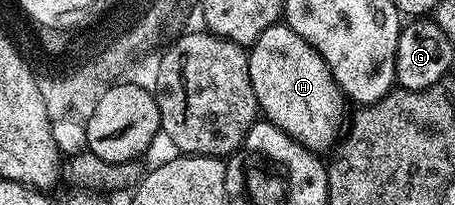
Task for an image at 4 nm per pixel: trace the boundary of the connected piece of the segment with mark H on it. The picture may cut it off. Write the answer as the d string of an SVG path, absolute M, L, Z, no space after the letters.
M275 24L260 32L248 50L248 72L252 92L256 92L258 108L265 121L315 152L329 151L339 141L347 99L320 52L296 36L290 26Z

